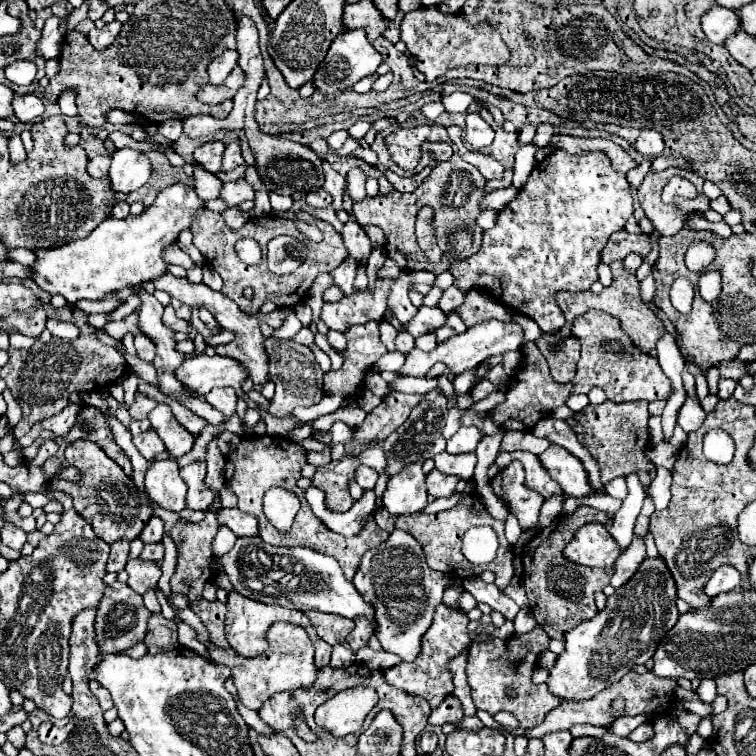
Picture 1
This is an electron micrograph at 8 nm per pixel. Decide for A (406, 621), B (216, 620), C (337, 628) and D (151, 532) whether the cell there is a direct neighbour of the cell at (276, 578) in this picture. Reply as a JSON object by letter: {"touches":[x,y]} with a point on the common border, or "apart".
{"A":{"touches":[366,601]},"B":"apart","C":{"touches":[329,613]},"D":"apart"}

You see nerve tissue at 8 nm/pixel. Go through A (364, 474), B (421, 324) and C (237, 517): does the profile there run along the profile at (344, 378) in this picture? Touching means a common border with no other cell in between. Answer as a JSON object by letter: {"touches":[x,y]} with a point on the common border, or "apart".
{"A":"apart","B":"apart","C":"apart"}

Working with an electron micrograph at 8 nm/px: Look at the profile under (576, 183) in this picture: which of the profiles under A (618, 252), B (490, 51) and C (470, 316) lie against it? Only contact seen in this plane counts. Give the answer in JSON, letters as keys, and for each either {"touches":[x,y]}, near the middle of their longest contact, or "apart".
{"A":{"touches":[607,241]},"B":"apart","C":{"touches":[490,295]}}

